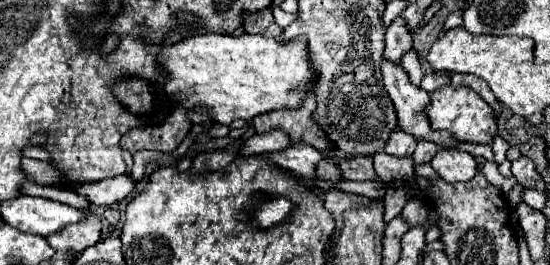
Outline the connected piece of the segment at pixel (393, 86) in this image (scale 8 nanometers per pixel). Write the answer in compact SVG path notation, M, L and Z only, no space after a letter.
M384 60L382 76L384 76L384 86L394 102L400 128L404 132L410 132L416 140L430 140L442 148L454 148L460 144L458 140L454 140L454 136L440 134L430 128L428 116L426 116L430 96L426 90L410 84L408 74L404 72L402 66L394 66L388 60Z

